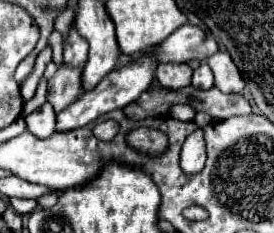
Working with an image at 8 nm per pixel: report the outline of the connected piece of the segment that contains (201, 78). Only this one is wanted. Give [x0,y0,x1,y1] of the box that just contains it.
[193,64,213,90]

